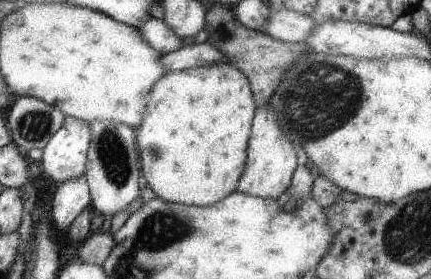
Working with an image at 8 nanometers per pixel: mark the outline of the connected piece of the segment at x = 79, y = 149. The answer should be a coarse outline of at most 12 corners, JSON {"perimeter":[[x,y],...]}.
{"perimeter":[[66,116],[43,149],[53,183],[85,175],[92,125]]}

